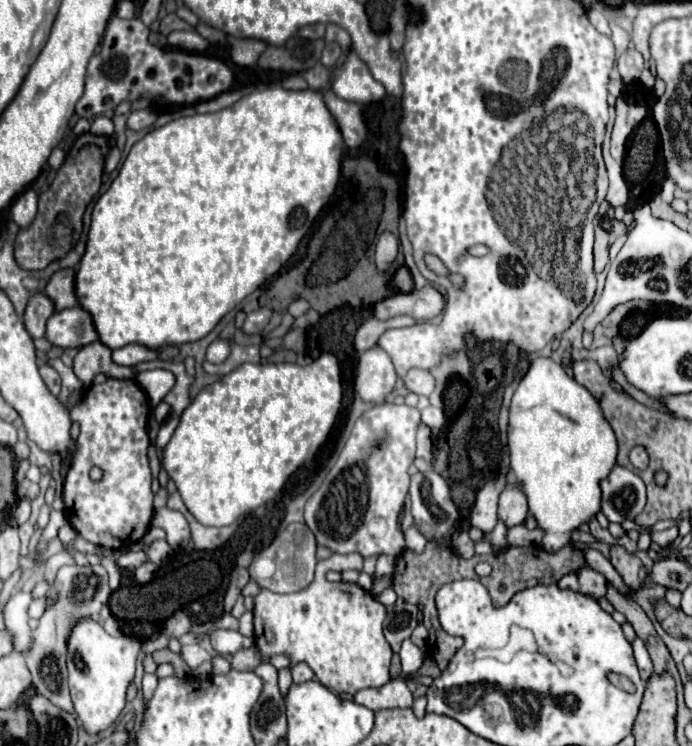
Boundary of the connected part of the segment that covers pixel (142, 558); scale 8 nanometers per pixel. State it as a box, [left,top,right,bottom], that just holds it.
[118,550,148,570]

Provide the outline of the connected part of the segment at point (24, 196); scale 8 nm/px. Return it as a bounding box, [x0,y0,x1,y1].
[10,190,38,228]

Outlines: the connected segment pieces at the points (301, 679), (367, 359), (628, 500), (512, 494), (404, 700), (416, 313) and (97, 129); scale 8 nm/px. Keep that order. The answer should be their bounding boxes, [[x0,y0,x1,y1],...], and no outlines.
[[292,664,314,684],[356,348,396,404],[602,466,646,524],[498,480,528,528],[354,678,412,710],[374,284,446,322],[90,116,114,136]]

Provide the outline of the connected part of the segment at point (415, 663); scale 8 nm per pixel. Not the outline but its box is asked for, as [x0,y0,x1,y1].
[400,640,426,674]

